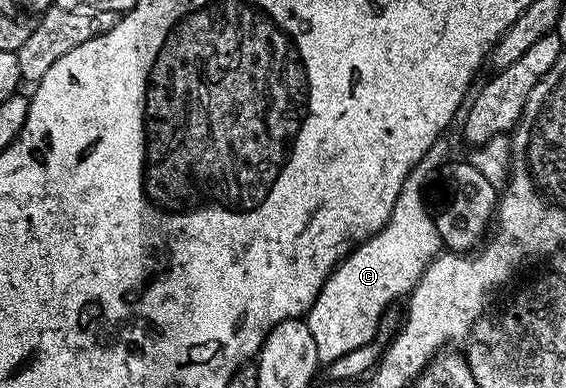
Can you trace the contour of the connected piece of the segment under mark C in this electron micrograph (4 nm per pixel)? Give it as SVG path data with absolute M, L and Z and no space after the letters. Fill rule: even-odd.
M445 137L435 140L431 149L423 153L411 173L407 173L387 225L364 243L354 246L330 273L319 297L309 306L304 320L311 329L319 364L338 361L339 357L355 353L360 346L374 342L378 338L377 326L381 323L381 314L400 295L401 298L408 296L429 263L442 250L436 218L432 214L429 216L429 207L425 204L425 190L436 177L437 170L445 162L450 162L449 154L453 147L447 140Z

